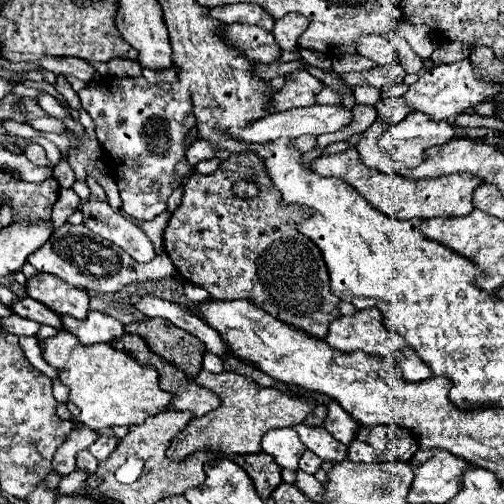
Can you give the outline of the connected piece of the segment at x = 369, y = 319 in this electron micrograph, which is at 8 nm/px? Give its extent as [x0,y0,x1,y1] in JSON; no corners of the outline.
[325,307,431,381]

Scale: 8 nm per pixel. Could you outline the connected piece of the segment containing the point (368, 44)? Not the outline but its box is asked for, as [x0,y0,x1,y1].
[357,35,399,65]

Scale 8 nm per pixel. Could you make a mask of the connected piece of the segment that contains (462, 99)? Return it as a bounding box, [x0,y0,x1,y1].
[403,59,495,121]

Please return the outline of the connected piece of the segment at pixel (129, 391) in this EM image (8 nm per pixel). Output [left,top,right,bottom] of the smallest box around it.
[41,331,173,429]

